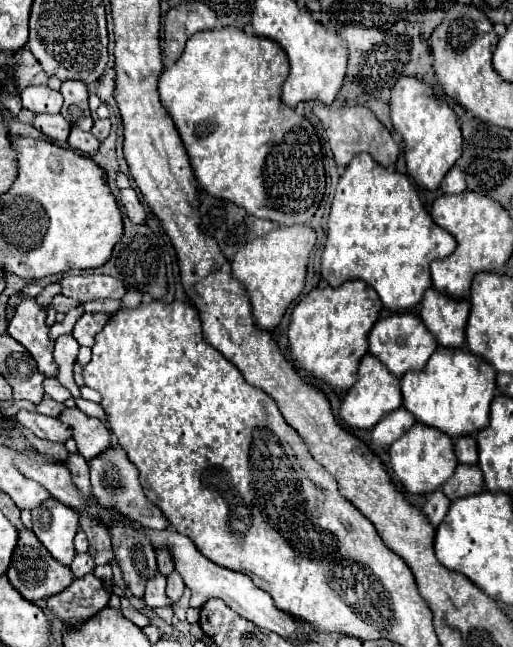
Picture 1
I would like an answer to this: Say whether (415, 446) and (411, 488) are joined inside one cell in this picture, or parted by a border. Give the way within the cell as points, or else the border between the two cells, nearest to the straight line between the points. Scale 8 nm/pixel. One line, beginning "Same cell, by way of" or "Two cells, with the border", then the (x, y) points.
Same cell, by way of (413, 467)

